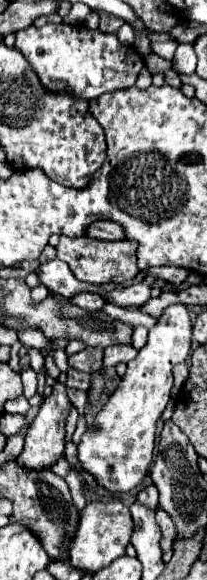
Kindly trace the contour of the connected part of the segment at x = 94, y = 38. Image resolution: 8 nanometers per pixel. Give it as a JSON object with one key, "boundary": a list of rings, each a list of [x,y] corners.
{"boundary":[[[46,23],[40,29],[30,25],[16,33],[16,49],[28,59],[46,91],[70,93],[76,99],[88,101],[98,99],[108,91],[132,87],[144,67],[142,55],[134,47],[122,45],[116,35],[102,33],[100,29],[86,29],[82,23]]]}

